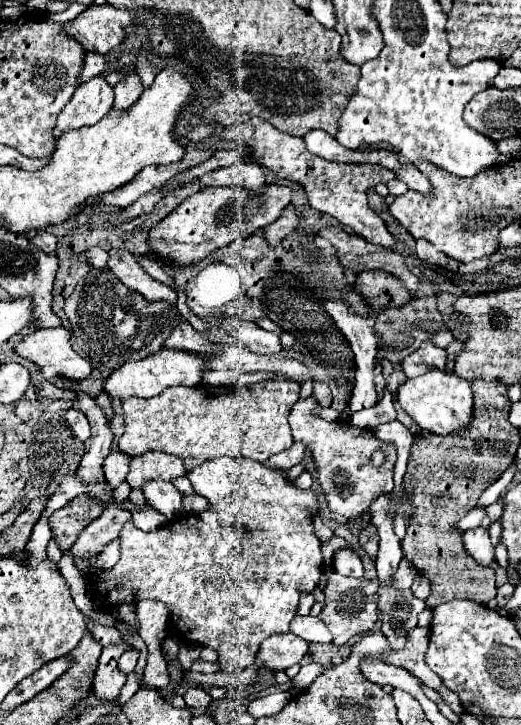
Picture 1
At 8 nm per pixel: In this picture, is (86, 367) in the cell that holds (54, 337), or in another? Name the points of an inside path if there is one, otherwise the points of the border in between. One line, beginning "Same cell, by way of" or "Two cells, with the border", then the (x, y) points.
Same cell, by way of (63, 363)

